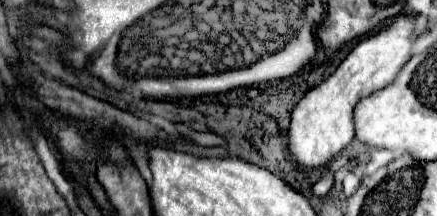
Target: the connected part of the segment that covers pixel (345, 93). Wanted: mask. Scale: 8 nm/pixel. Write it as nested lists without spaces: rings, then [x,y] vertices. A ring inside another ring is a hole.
[[[411,16],[395,18],[379,34],[361,40],[339,68],[325,78],[319,86],[309,90],[291,112],[291,124],[287,130],[289,154],[303,168],[327,166],[353,138],[353,108],[361,98],[385,88],[405,66],[415,40],[415,20]]]

